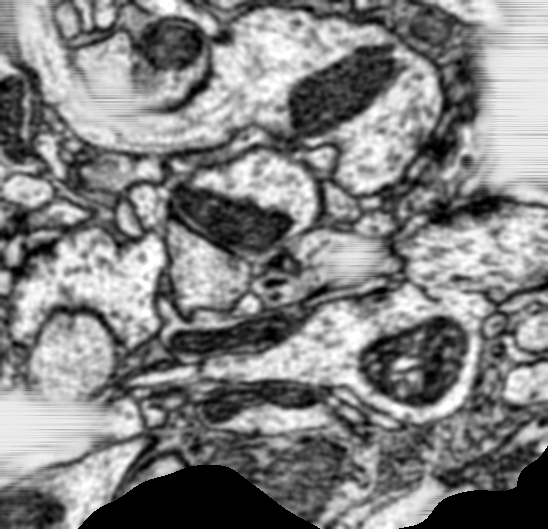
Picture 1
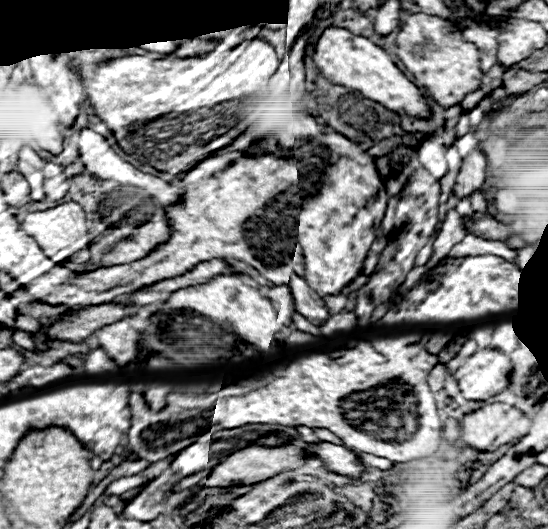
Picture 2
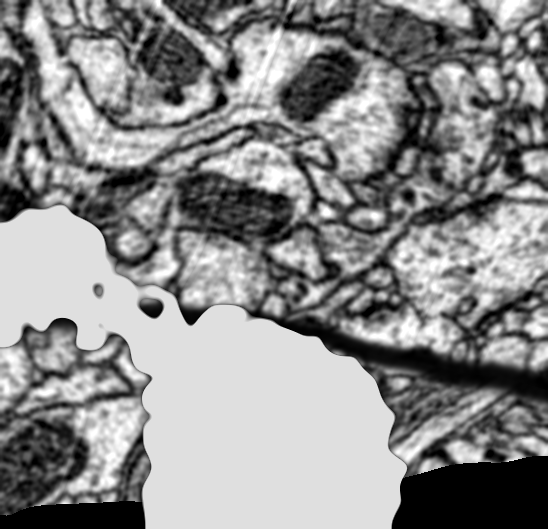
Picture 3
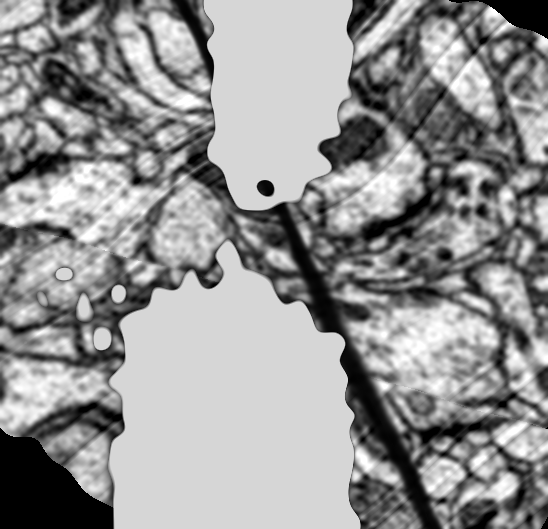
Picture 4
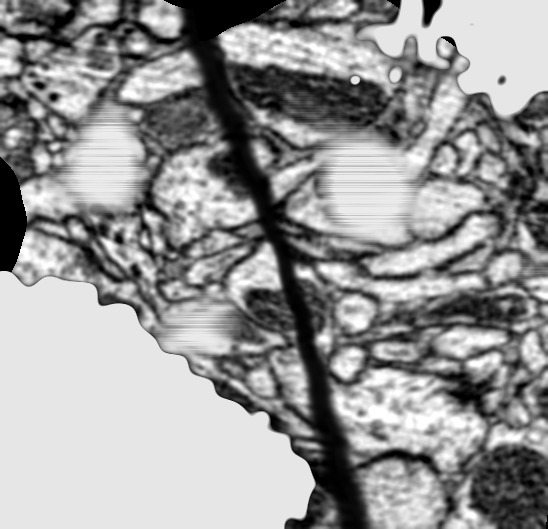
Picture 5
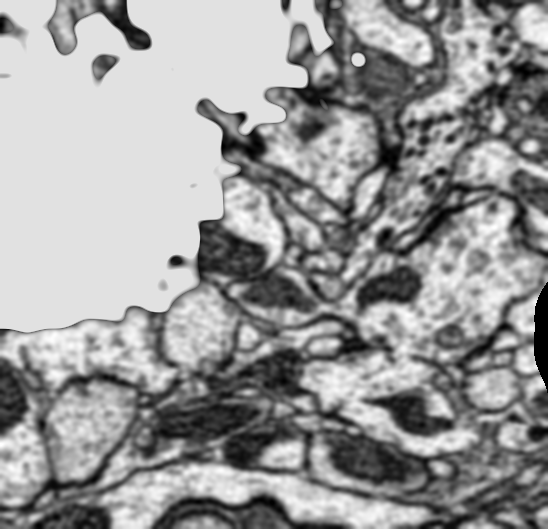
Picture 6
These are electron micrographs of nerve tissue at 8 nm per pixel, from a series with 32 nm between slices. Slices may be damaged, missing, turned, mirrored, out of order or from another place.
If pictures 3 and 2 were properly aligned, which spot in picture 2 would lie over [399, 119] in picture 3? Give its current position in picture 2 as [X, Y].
[368, 214]

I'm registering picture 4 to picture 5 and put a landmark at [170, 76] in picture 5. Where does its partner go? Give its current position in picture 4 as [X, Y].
[461, 78]

